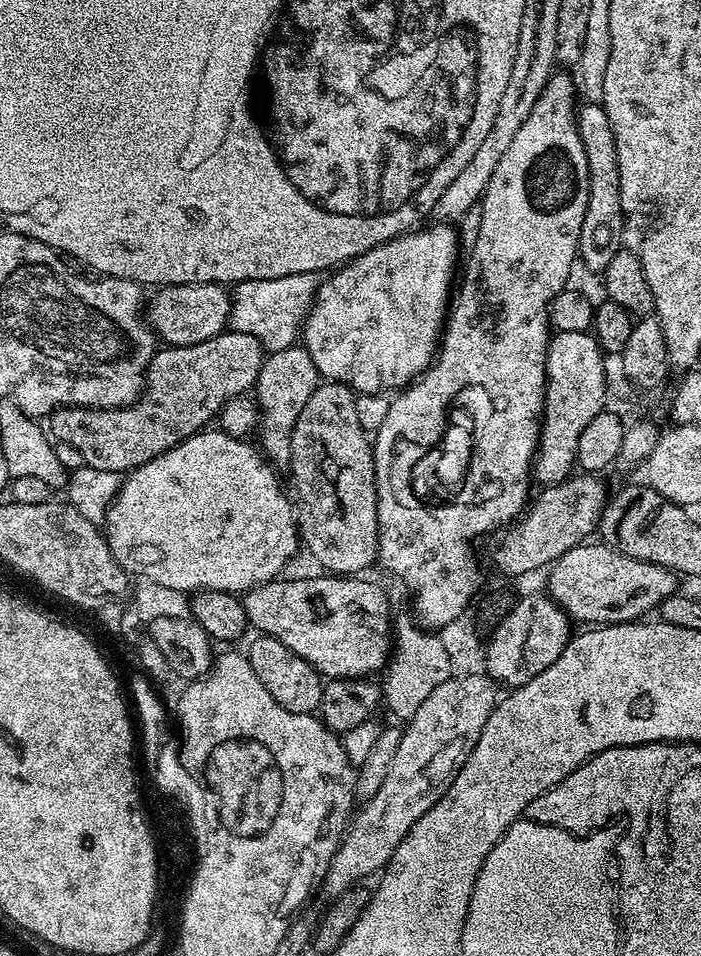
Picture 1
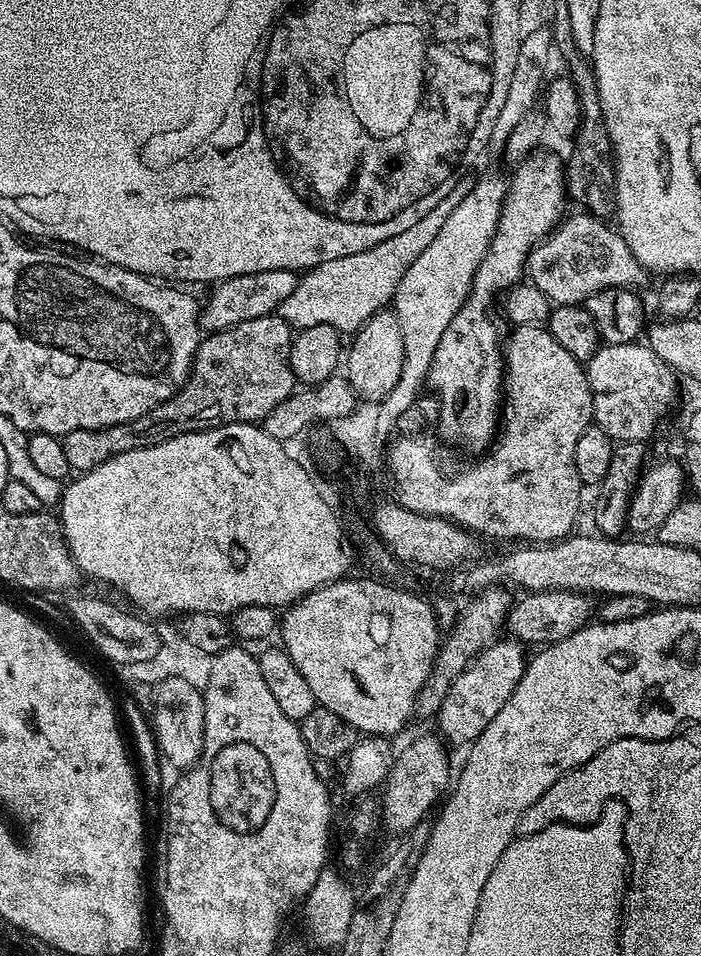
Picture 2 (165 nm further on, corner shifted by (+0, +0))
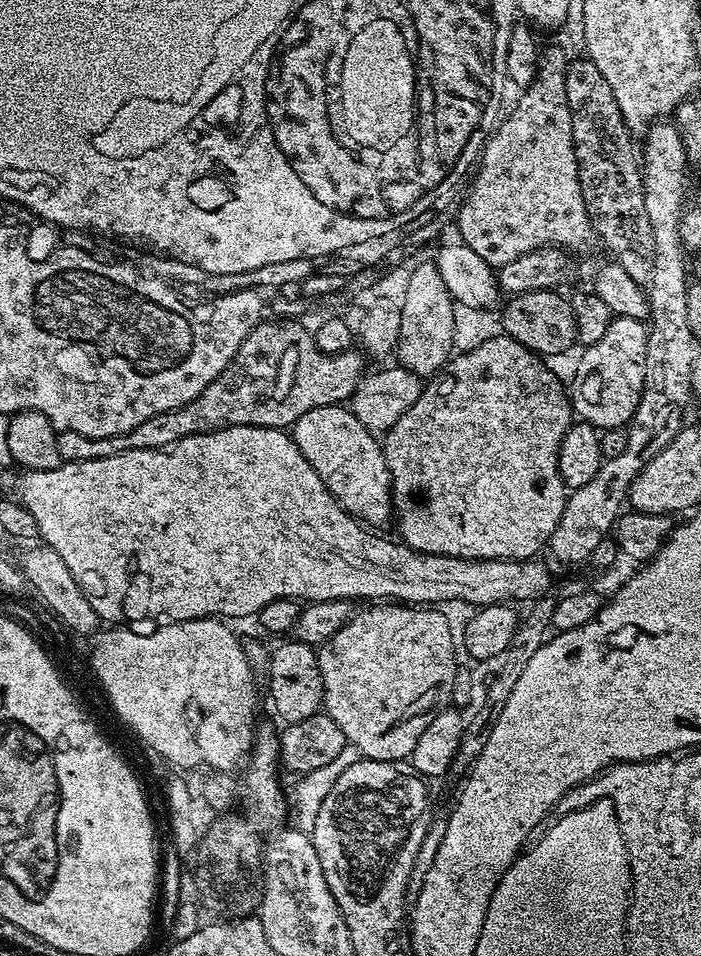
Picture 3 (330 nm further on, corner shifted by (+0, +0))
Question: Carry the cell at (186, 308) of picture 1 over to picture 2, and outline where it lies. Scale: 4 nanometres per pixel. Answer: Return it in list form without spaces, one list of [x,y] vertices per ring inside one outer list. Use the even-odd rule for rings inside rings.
[[[290,269],[262,270],[258,274],[242,274],[229,280],[222,280],[211,290],[212,297],[203,301],[200,309],[200,326],[205,333],[221,332],[227,328],[237,328],[242,322],[254,318],[273,315],[294,294],[300,276]]]

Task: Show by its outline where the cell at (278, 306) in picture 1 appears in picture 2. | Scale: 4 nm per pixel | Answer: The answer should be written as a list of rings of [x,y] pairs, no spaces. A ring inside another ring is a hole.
[[[459,179],[440,196],[438,206],[422,217],[422,222],[414,222],[414,226],[402,230],[402,234],[394,234],[394,238],[386,238],[386,242],[378,242],[378,246],[362,250],[362,254],[334,258],[334,262],[322,262],[316,268],[305,271],[300,276],[298,286],[294,286],[294,294],[282,302],[278,315],[296,330],[325,324],[334,326],[341,334],[357,333],[376,312],[387,309],[393,303],[398,282],[422,255],[422,250],[434,242],[439,228],[445,224],[446,218],[450,218],[458,202],[470,194],[471,185],[471,179]]]

